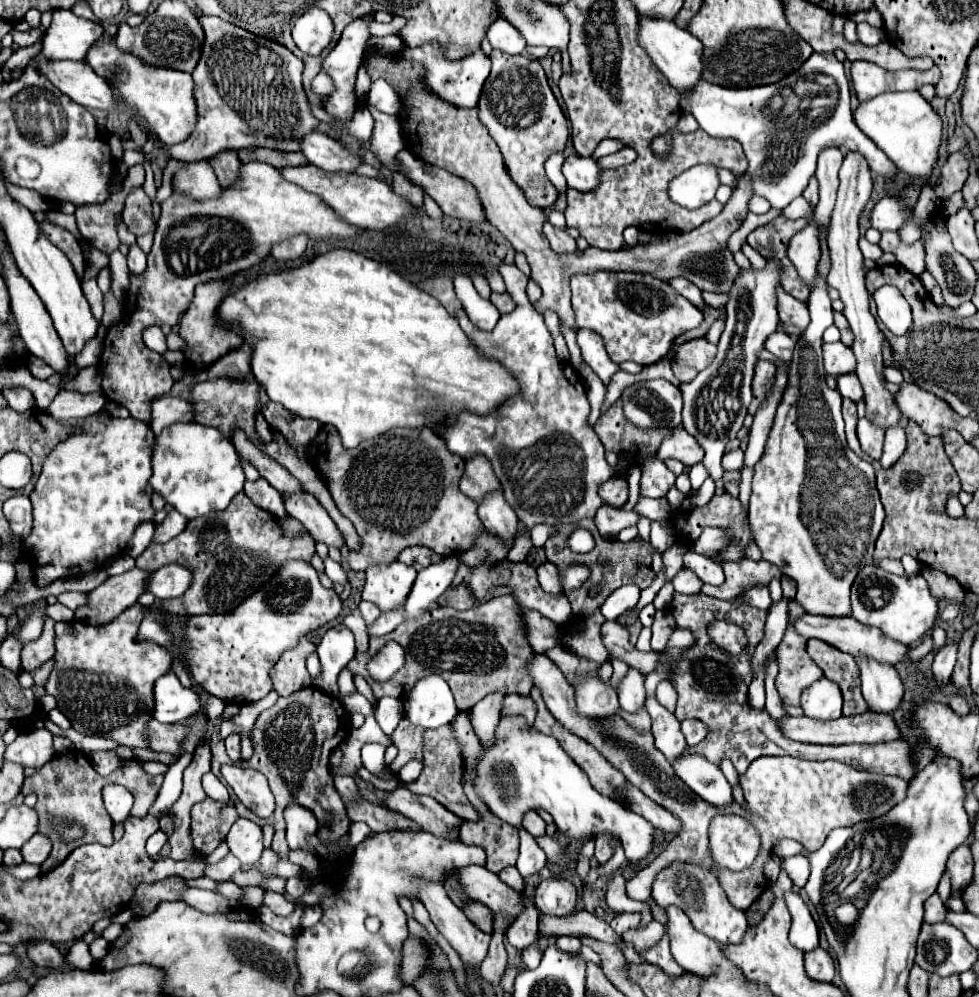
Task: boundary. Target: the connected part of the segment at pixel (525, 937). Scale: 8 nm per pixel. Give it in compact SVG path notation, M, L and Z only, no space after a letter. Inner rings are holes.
M524 894L524 901L525 908L506 932L509 943L521 950L536 940L540 914L534 903L531 902L530 896Z

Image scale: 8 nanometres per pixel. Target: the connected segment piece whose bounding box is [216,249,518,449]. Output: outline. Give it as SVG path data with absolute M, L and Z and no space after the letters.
M334 249L334 251L328 251L326 255L316 255L312 261L306 261L300 267L292 267L282 273L260 275L260 277L252 279L250 283L234 289L232 293L228 293L222 299L222 303L216 309L216 319L222 327L232 329L238 335L242 335L244 343L252 347L250 367L252 367L256 381L260 383L260 387L264 387L266 395L270 397L270 401L280 403L284 409L288 409L296 415L318 419L322 425L334 425L342 437L342 445L348 449L356 447L364 439L372 439L380 433L386 433L392 427L412 427L412 429L424 427L426 419L424 419L422 411L426 411L428 407L440 407L440 415L448 417L448 419L464 409L478 411L478 415L486 415L492 411L492 407L498 407L502 401L506 401L508 397L512 397L518 391L518 383L500 363L478 357L478 351L474 349L470 339L464 335L458 321L454 317L450 317L448 311L436 299L432 299L424 291L416 289L410 281L402 279L392 269L388 269L372 259L366 259L360 253L348 251L348 249Z

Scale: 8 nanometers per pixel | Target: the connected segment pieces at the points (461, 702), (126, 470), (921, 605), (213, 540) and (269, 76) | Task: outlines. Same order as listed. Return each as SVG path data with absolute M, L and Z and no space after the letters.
M512 595L490 599L488 603L468 611L456 611L452 607L434 607L422 619L402 623L402 627L384 637L370 637L368 653L356 653L354 659L348 663L348 669L354 675L366 677L368 657L375 655L388 639L398 639L404 645L408 661L402 671L398 671L398 675L394 675L394 679L386 683L366 679L376 699L402 699L412 691L418 679L430 673L442 675L442 679L450 685L460 711L474 707L474 703L478 703L490 693L528 695L532 689L532 679L526 673L526 661L530 659L532 649L524 637L520 625L520 607L516 605Z
M98 415L86 417L80 435L72 435L64 443L60 443L44 463L44 469L36 481L36 487L29 496L34 507L34 529L28 537L20 539L20 545L14 551L20 555L22 547L32 547L34 559L32 571L38 587L44 587L58 577L68 577L72 573L86 573L92 569L104 567L104 563L122 553L136 529L142 521L152 521L154 509L150 505L152 489L150 489L150 451L154 443L154 433L148 423L140 419L112 419L108 425L98 423Z
M870 563L858 571L852 585L852 615L860 623L878 627L882 635L898 643L912 645L934 627L934 621L938 617L938 601L930 595L928 583L922 577L908 579L892 575Z
M238 493L224 511L212 511L206 517L188 521L186 529L168 543L150 543L150 547L136 557L136 567L142 571L156 571L162 565L182 565L192 573L188 591L176 599L162 601L168 615L202 615L202 613L228 613L252 595L264 581L274 575L276 567L288 559L310 561L314 555L314 539L284 537L280 519L256 507L246 493Z
M198 9L194 13L198 15L198 21L202 23L206 35L200 61L192 73L194 99L198 103L198 123L186 141L168 147L168 155L172 159L198 161L198 159L210 159L224 149L244 149L250 145L270 147L278 151L298 151L302 137L318 125L318 119L314 119L308 109L308 99L302 87L300 79L304 69L302 61L276 41L258 37L218 17L208 17Z

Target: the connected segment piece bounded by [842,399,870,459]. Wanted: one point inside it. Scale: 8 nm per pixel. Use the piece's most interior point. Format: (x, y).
(849, 409)

